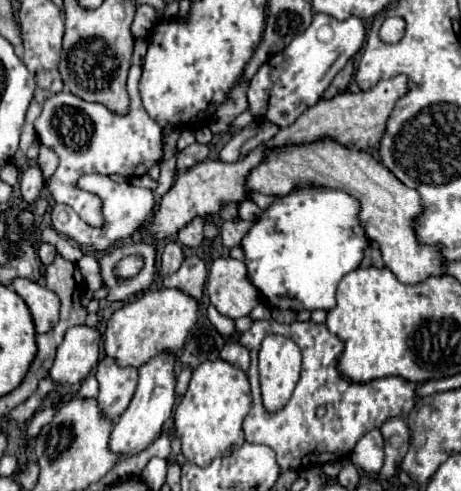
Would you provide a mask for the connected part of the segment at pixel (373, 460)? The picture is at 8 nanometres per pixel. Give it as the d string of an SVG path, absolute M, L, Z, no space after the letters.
M380 429L368 431L350 453L350 459L356 467L368 473L378 473L384 465L384 439Z

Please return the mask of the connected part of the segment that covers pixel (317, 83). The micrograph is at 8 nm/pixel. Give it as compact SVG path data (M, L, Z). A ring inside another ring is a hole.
M314 15L310 27L298 35L284 51L270 57L254 75L248 89L248 103L256 119L268 119L280 127L292 125L302 111L312 107L334 75L354 57L364 45L364 23L358 17L338 21L330 15Z

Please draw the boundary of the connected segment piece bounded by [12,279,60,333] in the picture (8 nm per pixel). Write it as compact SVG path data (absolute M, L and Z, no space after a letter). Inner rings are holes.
M14 279L12 289L28 305L36 333L48 333L58 319L60 299L56 299L56 293L30 279Z

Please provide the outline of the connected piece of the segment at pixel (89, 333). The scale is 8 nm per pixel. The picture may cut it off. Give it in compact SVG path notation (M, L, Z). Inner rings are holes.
M80 325L68 329L62 345L56 351L50 379L64 387L80 383L98 363L98 343L100 331L96 327Z

